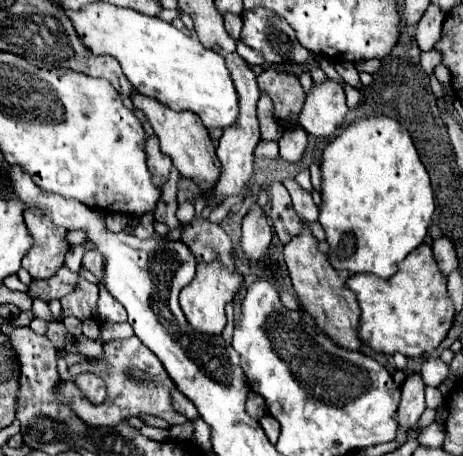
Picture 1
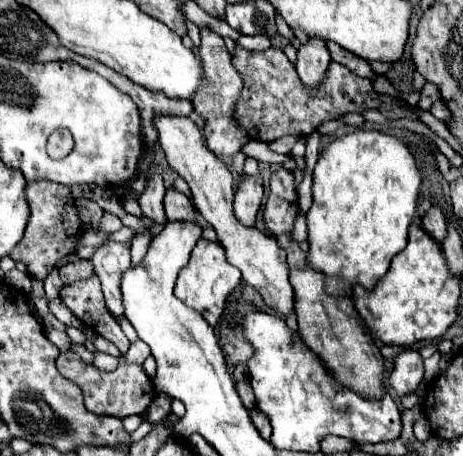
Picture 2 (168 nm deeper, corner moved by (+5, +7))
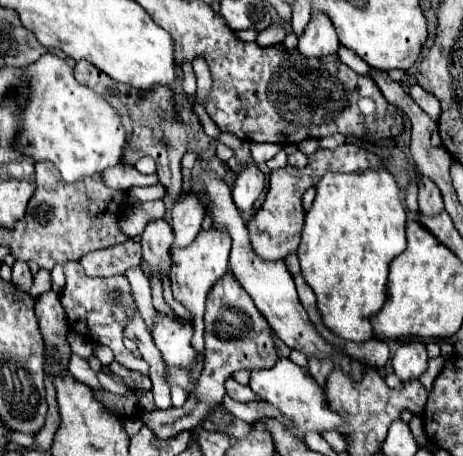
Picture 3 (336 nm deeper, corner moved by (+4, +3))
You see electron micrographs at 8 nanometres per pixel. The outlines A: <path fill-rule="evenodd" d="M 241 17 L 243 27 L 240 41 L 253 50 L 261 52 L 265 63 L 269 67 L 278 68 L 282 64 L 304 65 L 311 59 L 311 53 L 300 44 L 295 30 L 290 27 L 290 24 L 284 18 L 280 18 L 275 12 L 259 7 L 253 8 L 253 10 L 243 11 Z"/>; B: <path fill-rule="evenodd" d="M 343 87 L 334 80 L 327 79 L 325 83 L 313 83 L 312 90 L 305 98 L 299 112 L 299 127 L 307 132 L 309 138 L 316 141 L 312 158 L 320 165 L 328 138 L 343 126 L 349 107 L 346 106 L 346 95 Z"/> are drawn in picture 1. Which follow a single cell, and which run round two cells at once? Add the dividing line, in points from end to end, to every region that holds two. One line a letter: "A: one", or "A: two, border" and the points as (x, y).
A: one
B: one

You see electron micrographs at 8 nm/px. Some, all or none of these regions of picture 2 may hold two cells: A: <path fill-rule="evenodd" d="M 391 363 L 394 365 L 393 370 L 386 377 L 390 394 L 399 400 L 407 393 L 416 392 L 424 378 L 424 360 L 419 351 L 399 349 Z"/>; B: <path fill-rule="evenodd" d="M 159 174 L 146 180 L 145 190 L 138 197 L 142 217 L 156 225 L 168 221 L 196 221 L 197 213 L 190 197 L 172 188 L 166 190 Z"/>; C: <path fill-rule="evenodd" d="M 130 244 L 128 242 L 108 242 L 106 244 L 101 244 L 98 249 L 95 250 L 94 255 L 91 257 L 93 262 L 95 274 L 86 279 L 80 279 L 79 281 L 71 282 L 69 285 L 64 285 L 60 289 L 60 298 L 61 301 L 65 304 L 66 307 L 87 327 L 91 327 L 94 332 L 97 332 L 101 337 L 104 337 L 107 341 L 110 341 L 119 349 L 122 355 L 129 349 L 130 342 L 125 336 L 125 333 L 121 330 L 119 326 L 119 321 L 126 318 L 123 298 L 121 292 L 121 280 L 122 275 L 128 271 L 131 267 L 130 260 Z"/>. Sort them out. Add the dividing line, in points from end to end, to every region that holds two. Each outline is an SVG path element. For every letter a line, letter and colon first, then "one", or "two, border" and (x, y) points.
A: one
B: two, border (166, 190), (163, 197), (163, 209), (168, 220)
C: two, border (93, 274), (99, 279), (106, 307), (117, 322)

